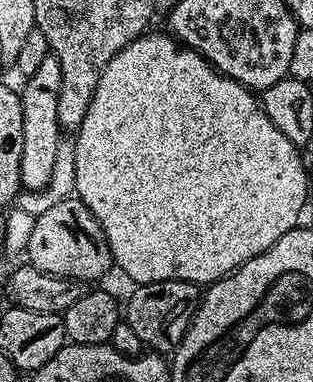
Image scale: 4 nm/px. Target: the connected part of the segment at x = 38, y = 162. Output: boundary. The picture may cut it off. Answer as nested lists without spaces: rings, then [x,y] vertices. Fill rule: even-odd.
[[[48,56],[42,59],[38,71],[30,75],[24,82],[24,89],[19,90],[22,105],[22,171],[20,183],[25,190],[44,189],[52,181],[56,173],[56,164],[61,160],[57,154],[58,145],[62,138],[62,130],[58,123],[58,95],[62,91],[62,67],[58,67],[58,59]]]

